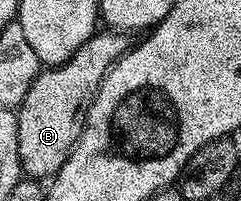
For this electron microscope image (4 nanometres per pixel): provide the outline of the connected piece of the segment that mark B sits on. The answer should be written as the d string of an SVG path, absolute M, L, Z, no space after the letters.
M97 30L81 45L77 54L73 54L73 58L69 58L64 64L44 67L33 82L33 86L29 86L29 94L25 94L22 104L17 109L17 146L20 169L30 179L46 181L48 178L54 178L61 170L61 166L65 166L69 154L75 148L75 143L79 141L79 135L85 126L85 118L89 114L89 106L101 82L110 68L129 50L127 40L129 36L126 32Z

